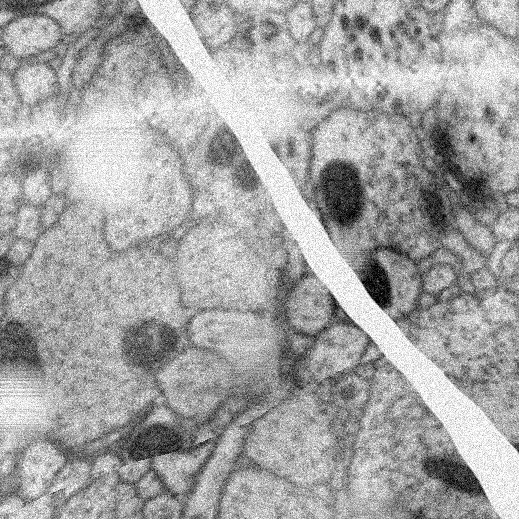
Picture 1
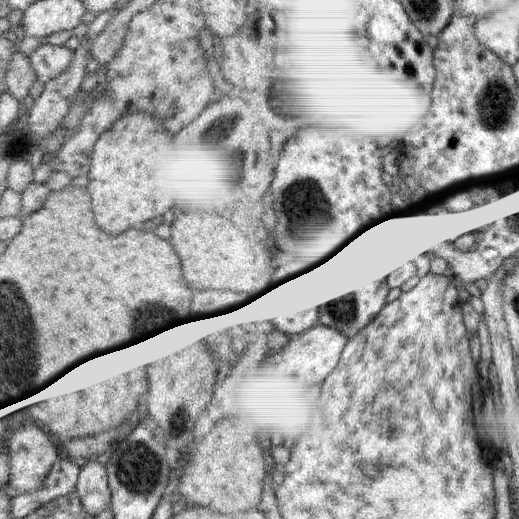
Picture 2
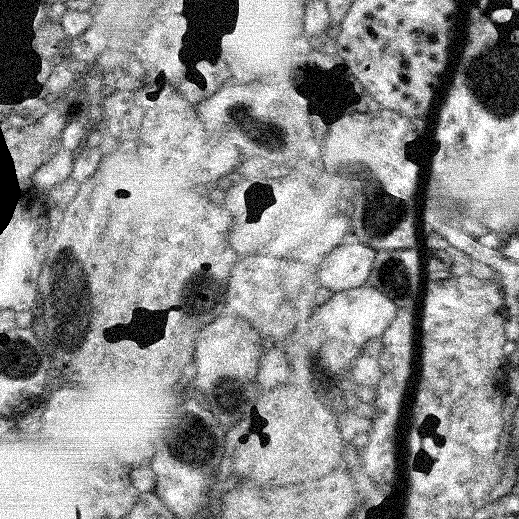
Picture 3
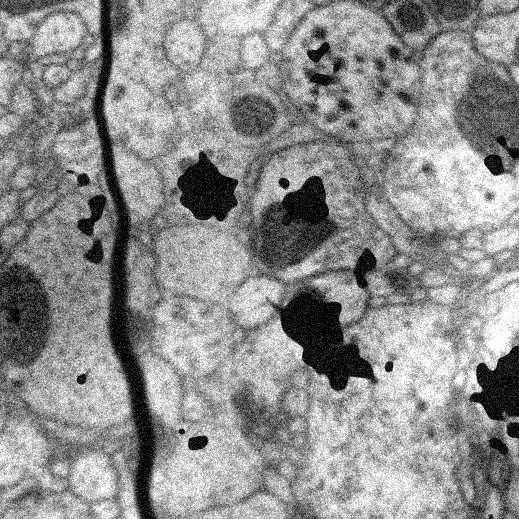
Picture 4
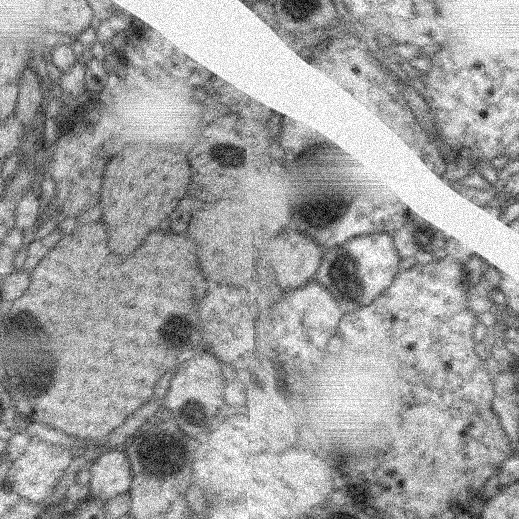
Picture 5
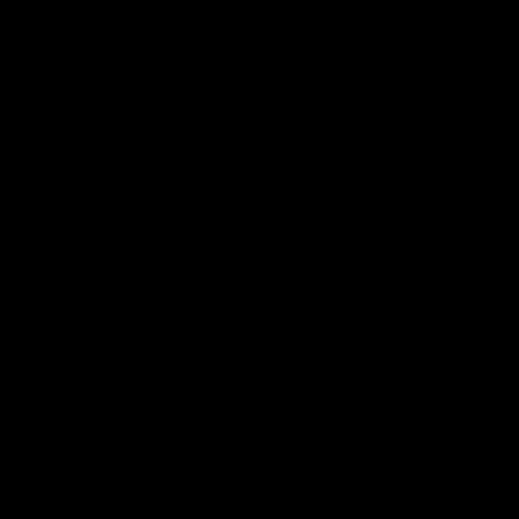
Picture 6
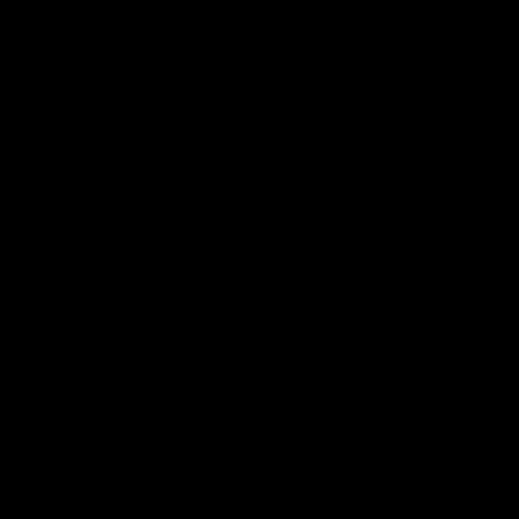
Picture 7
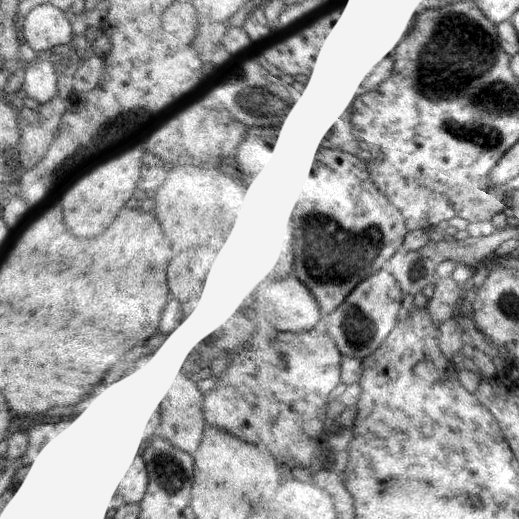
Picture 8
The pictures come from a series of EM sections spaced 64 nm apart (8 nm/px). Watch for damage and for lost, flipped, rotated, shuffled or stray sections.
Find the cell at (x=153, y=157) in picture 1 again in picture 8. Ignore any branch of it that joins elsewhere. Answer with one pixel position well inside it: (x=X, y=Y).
(x=98, y=177)

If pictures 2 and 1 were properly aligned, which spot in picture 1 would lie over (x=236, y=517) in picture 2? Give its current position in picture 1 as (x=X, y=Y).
(x=305, y=491)

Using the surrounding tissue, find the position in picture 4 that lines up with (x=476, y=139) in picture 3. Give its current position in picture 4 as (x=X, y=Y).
(x=476, y=175)

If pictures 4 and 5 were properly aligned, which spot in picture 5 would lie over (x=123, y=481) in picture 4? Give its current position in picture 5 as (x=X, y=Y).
(x=132, y=471)

